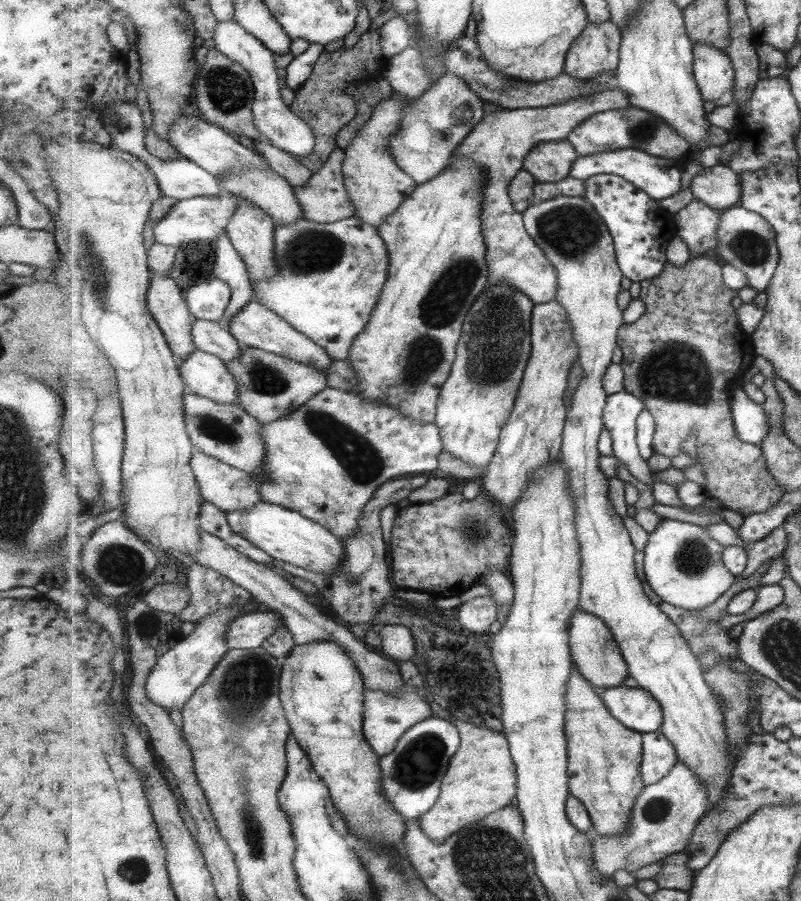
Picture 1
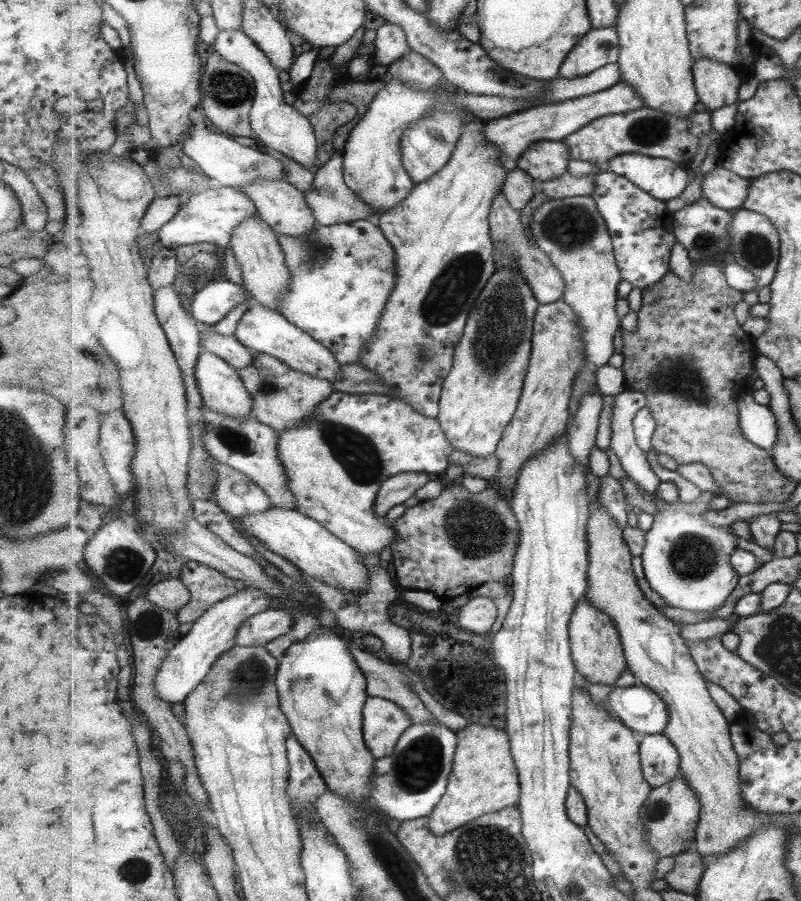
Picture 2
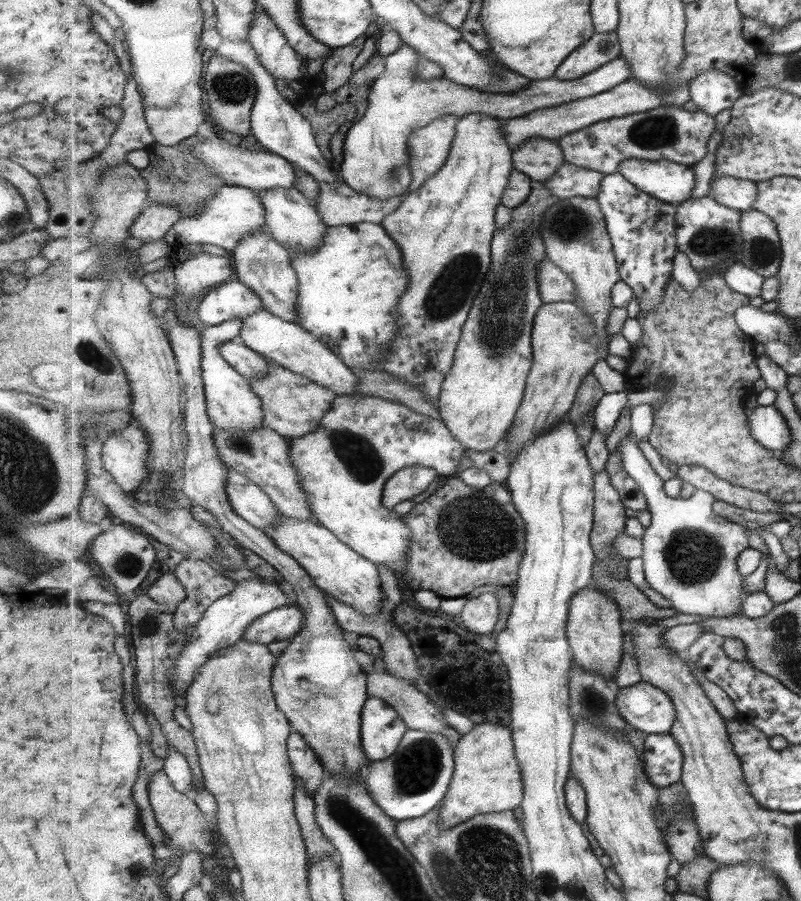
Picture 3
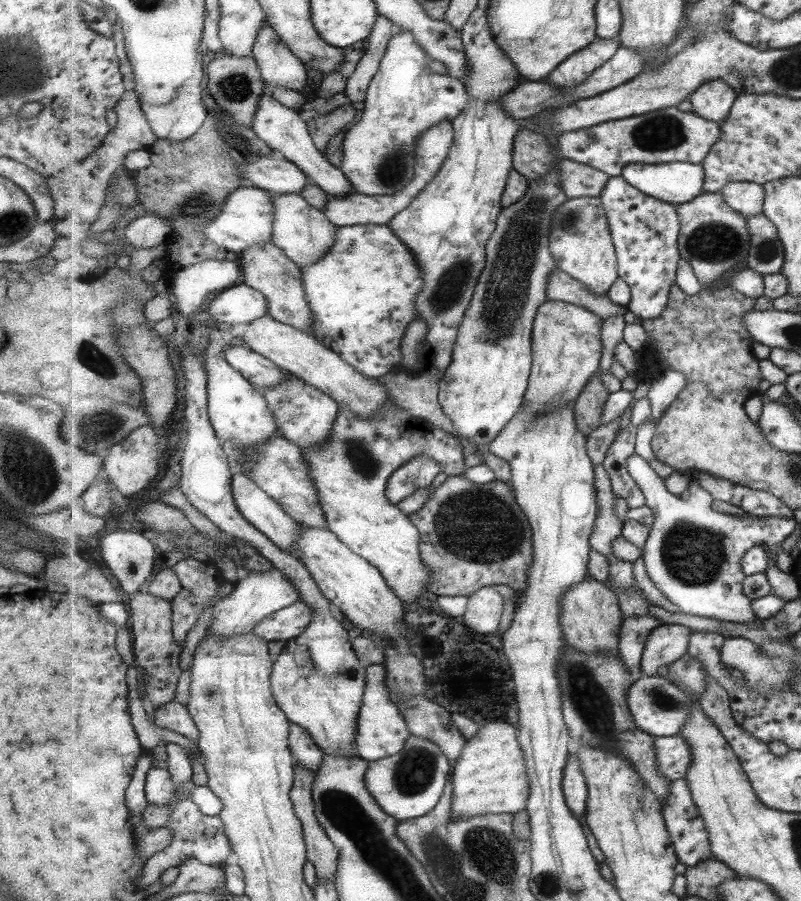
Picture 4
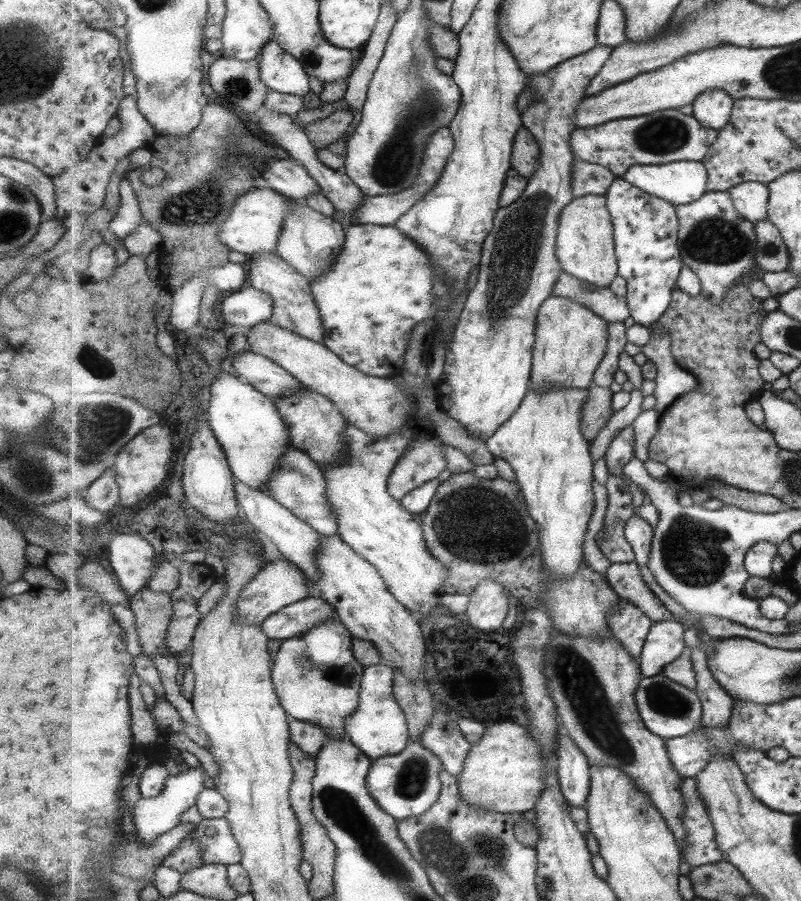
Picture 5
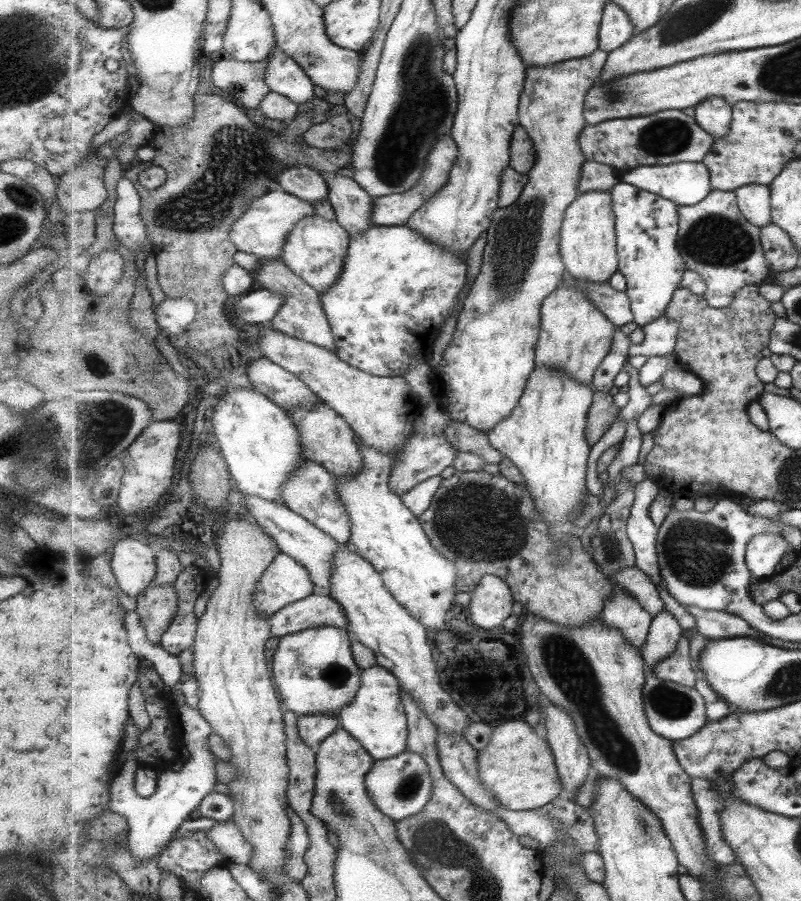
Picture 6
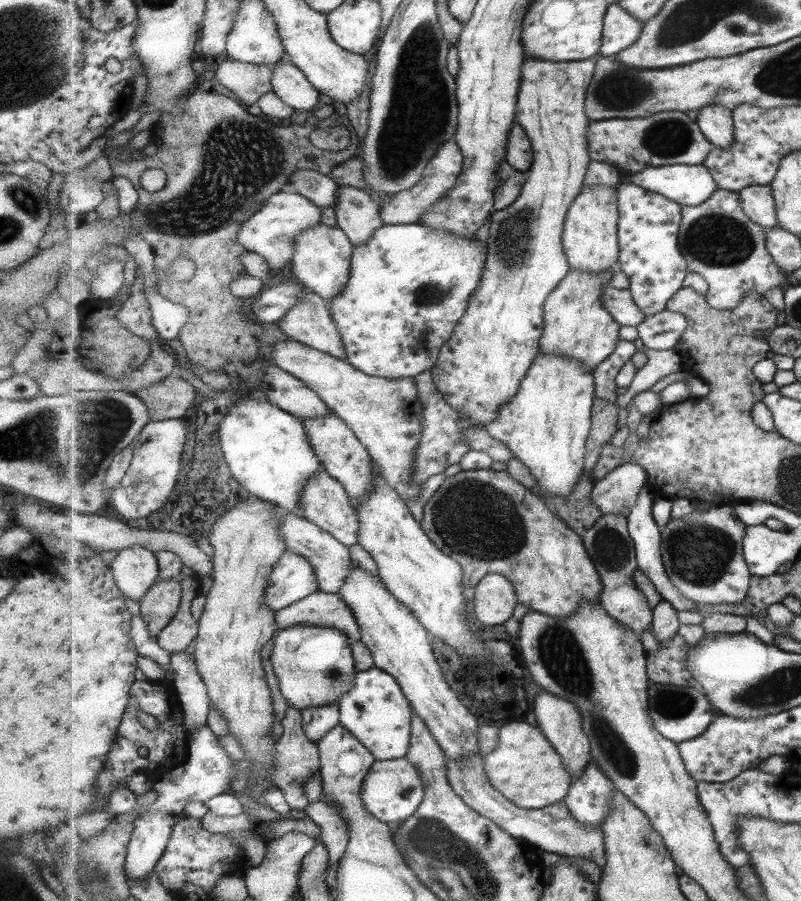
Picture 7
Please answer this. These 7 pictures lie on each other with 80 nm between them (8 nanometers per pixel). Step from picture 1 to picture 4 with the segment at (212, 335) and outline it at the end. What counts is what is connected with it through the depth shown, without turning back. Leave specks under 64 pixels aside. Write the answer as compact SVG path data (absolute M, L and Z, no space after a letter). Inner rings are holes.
M246 344L226 348L225 359L260 391L281 384L288 376L278 364L257 354Z

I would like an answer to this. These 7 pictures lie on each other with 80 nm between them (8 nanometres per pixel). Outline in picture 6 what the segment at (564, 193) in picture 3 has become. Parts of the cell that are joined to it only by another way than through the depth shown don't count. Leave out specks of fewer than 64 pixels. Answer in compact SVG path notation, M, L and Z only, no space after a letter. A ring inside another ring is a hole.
M586 161L579 190L583 193L591 191L612 191L620 183L622 173L612 166Z

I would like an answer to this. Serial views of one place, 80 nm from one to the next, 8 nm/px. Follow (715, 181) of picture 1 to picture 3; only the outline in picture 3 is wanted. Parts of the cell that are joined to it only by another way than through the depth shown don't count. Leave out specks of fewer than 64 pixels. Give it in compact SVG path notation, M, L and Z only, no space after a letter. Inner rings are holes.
M720 176L710 182L711 198L715 198L719 204L739 210L742 214L754 210L753 206L759 197L758 183L732 176Z

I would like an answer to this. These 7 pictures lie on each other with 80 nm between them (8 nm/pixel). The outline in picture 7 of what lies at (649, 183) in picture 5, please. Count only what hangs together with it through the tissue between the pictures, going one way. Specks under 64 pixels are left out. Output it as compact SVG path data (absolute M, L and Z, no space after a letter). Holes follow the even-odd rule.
M707 164L652 166L629 177L637 186L662 194L681 206L702 206L720 189Z

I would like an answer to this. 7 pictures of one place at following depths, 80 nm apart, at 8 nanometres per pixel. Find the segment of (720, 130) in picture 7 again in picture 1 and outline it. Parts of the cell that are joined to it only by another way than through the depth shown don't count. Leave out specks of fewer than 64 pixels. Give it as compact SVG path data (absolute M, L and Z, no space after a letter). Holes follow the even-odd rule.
M702 42L695 44L694 74L705 102L712 102L717 108L731 105L735 101L735 68L727 51Z

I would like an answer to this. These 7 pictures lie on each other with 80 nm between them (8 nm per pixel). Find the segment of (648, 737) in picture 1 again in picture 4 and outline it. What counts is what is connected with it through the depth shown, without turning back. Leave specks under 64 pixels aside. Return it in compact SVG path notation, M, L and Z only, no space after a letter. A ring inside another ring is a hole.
M681 735L657 736L656 747L660 771L672 782L685 779L694 761L688 740Z

